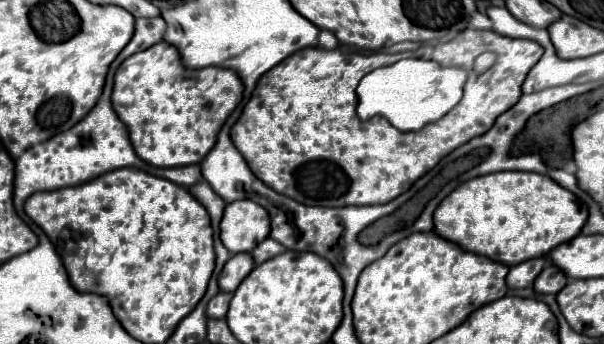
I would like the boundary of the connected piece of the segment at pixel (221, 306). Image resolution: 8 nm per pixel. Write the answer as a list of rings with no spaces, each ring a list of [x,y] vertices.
[[[219,291],[207,305],[207,317],[213,317],[213,319],[223,319],[229,311],[229,303],[231,303],[231,297],[233,293],[229,291]]]

